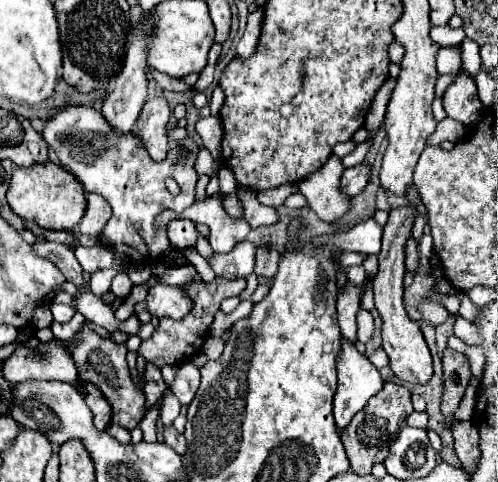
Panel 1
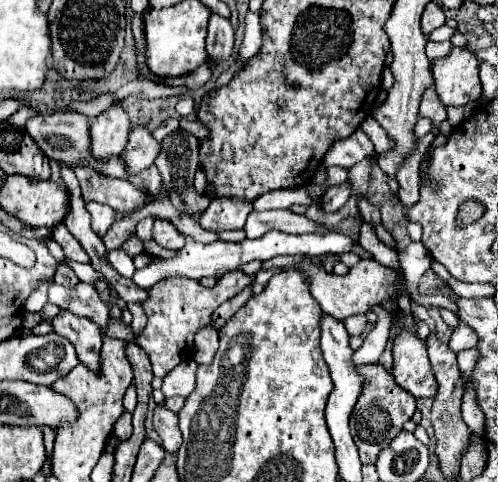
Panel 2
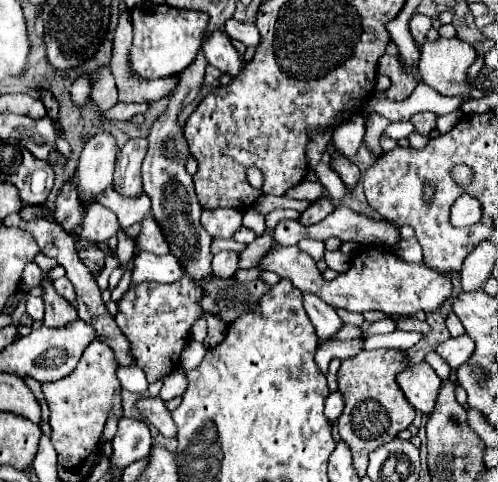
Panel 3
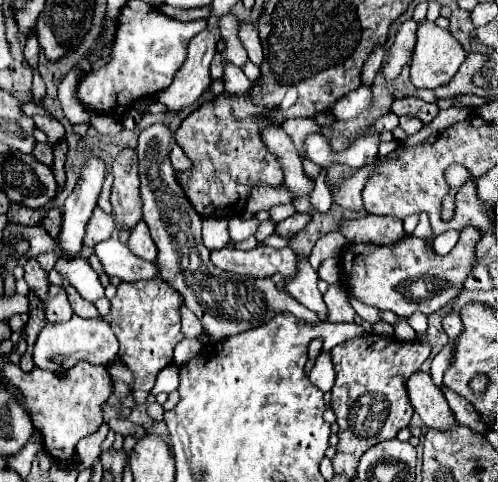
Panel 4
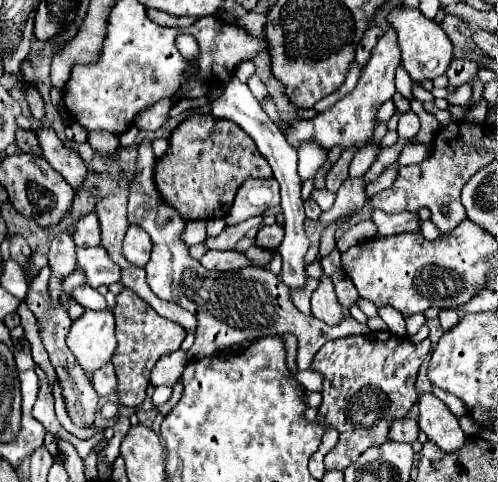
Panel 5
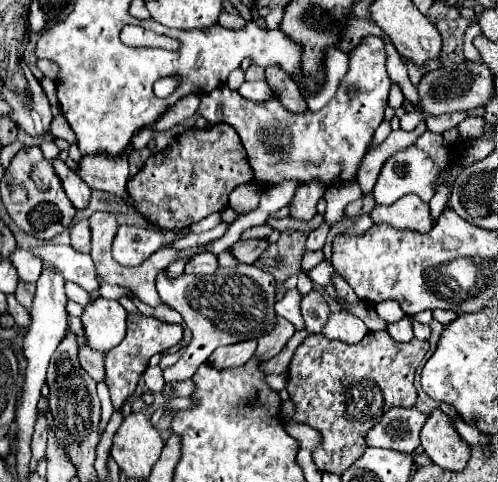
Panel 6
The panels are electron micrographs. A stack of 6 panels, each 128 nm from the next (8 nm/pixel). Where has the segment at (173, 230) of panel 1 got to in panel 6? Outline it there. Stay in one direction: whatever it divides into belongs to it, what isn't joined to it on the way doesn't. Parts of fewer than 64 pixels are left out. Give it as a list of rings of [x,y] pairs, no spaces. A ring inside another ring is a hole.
[[[120,226],[112,242],[112,258],[122,266],[138,266],[170,240],[172,234],[158,228]]]

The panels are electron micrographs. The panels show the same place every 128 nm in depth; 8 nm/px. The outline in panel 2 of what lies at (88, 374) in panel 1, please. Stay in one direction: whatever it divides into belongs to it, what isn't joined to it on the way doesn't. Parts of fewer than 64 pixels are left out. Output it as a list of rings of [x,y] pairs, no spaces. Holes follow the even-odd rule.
[[[62,310],[58,316],[54,316],[52,326],[56,334],[66,336],[74,344],[78,360],[90,370],[98,372],[100,346],[102,346],[100,328],[88,318],[74,316],[70,310]],[[124,412],[124,414],[118,418],[118,422],[114,424],[114,436],[116,436],[120,442],[124,442],[124,440],[128,440],[130,434],[132,434],[132,416],[130,416],[128,412]]]

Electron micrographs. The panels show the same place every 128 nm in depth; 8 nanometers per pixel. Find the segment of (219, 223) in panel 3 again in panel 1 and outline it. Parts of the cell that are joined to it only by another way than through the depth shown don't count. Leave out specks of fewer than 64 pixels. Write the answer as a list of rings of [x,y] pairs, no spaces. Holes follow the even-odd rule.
[[[236,192],[222,196],[222,208],[226,208],[226,214],[228,214],[228,216],[232,216],[232,218],[242,218],[242,210],[244,210],[244,208],[242,208],[242,202],[240,202],[240,198],[238,198]]]

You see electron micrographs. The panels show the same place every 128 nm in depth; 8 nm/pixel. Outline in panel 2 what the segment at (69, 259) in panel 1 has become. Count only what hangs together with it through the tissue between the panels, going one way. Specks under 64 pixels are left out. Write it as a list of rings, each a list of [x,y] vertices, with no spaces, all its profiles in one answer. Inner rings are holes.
[[[60,264],[58,270],[56,270],[56,276],[54,276],[54,282],[56,282],[56,284],[62,284],[62,286],[76,286],[80,280],[78,280],[78,276],[74,274],[72,268],[68,268],[66,264]]]

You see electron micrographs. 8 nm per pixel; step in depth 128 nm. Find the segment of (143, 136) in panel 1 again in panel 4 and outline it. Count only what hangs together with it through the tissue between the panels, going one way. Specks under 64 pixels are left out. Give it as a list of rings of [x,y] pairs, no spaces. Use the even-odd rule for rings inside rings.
[[[122,150],[112,164],[114,186],[112,186],[112,210],[116,224],[132,230],[142,218],[140,206],[140,180],[138,180],[138,158],[134,150]]]

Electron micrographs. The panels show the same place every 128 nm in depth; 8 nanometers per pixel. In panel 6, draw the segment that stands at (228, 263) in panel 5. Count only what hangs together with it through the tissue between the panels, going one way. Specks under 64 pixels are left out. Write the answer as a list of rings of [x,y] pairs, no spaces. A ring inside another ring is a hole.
[[[196,254],[188,260],[184,274],[194,274],[194,276],[206,276],[216,272],[216,256],[214,254]]]

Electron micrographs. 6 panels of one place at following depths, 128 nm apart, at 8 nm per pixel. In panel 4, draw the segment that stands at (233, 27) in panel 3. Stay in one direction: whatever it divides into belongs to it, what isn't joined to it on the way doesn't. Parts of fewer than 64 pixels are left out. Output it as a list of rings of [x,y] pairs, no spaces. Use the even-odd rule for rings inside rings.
[[[242,24],[238,36],[246,46],[250,62],[260,66],[262,64],[262,46],[260,46],[260,40],[258,40],[258,30],[254,26],[250,26],[250,24]]]

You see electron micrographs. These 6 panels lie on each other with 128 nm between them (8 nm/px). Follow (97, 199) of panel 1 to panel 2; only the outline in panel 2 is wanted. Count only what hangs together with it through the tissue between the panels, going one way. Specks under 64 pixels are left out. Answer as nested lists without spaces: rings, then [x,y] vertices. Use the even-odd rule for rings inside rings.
[[[88,202],[86,208],[92,214],[92,230],[102,238],[112,228],[112,224],[116,220],[114,210],[106,204],[96,204],[96,202]]]

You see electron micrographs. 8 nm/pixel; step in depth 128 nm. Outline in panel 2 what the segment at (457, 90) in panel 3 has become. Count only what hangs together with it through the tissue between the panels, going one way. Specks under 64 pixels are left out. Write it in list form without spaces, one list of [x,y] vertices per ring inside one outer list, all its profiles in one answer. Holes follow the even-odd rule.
[[[452,46],[450,54],[432,60],[432,78],[444,106],[464,106],[482,98],[478,58],[466,48]]]

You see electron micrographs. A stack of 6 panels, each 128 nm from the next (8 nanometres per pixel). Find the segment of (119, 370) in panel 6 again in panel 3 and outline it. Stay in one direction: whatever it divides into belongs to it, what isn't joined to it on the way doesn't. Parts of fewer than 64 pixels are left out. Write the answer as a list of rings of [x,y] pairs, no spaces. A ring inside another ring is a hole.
[[[184,276],[172,284],[134,284],[120,298],[120,310],[116,314],[116,324],[130,342],[130,356],[134,364],[144,370],[148,384],[154,384],[166,372],[178,366],[182,346],[188,342],[190,328],[196,318],[204,312],[198,304],[200,288]]]

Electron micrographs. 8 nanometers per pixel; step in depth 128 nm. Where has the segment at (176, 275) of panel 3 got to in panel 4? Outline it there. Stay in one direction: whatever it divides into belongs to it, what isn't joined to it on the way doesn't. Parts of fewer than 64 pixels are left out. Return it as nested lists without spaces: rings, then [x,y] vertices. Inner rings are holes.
[[[116,236],[100,242],[94,246],[94,254],[98,256],[102,270],[110,278],[120,278],[120,280],[150,280],[156,276],[156,266],[154,262],[146,262],[138,256],[134,256],[126,244],[122,244]]]

